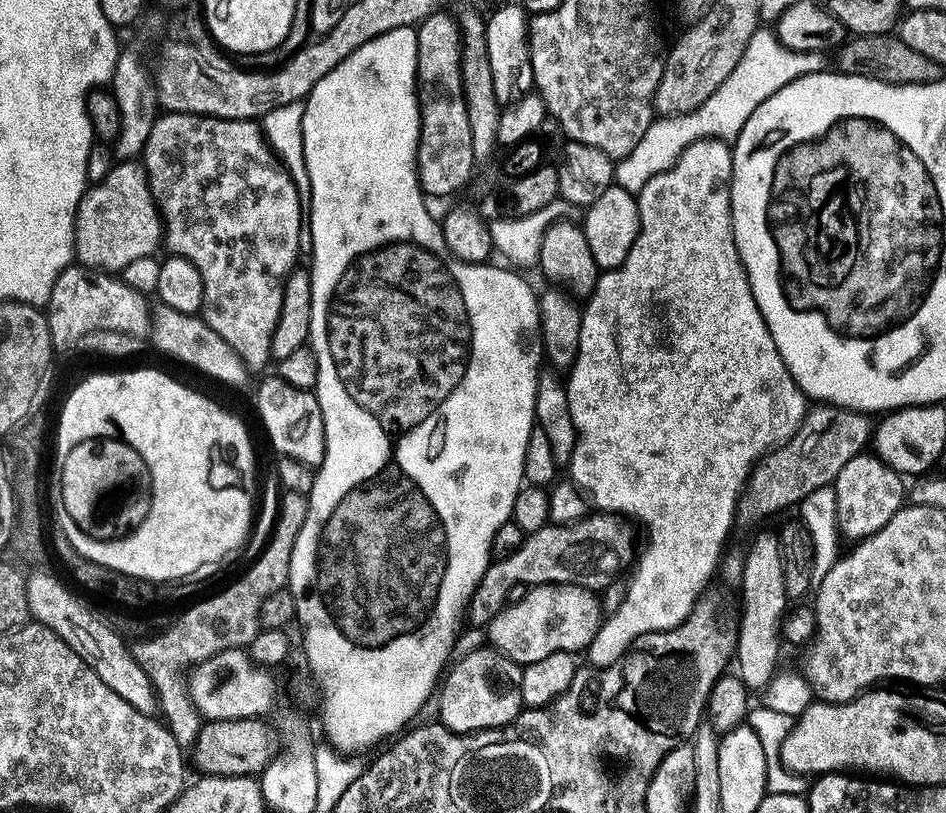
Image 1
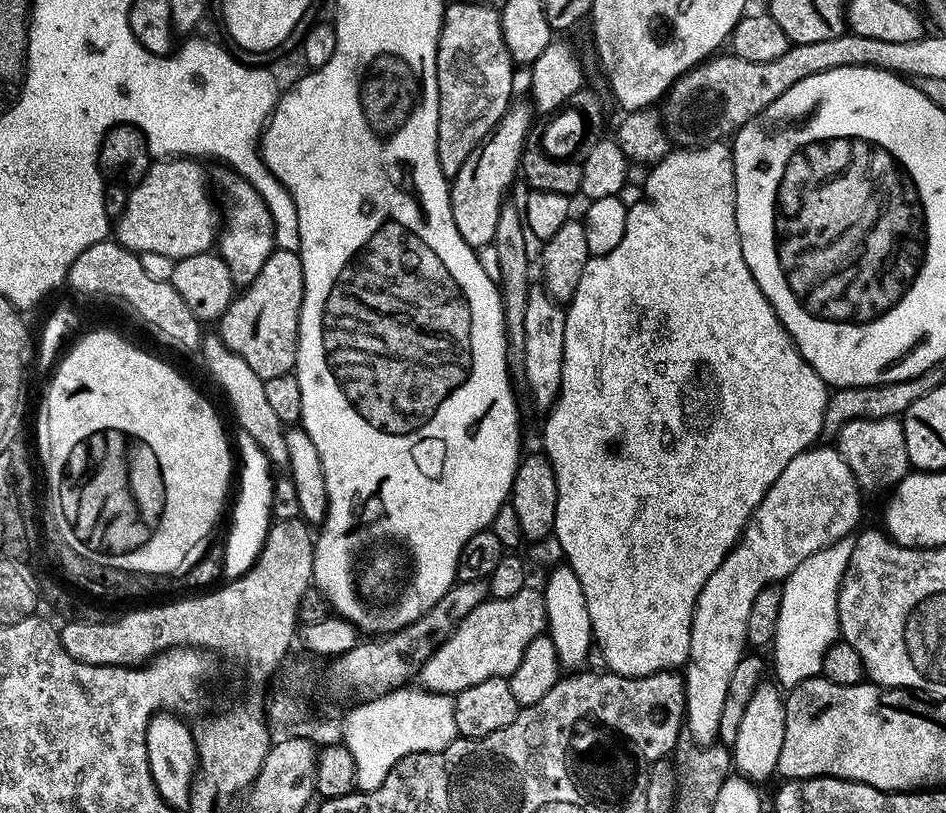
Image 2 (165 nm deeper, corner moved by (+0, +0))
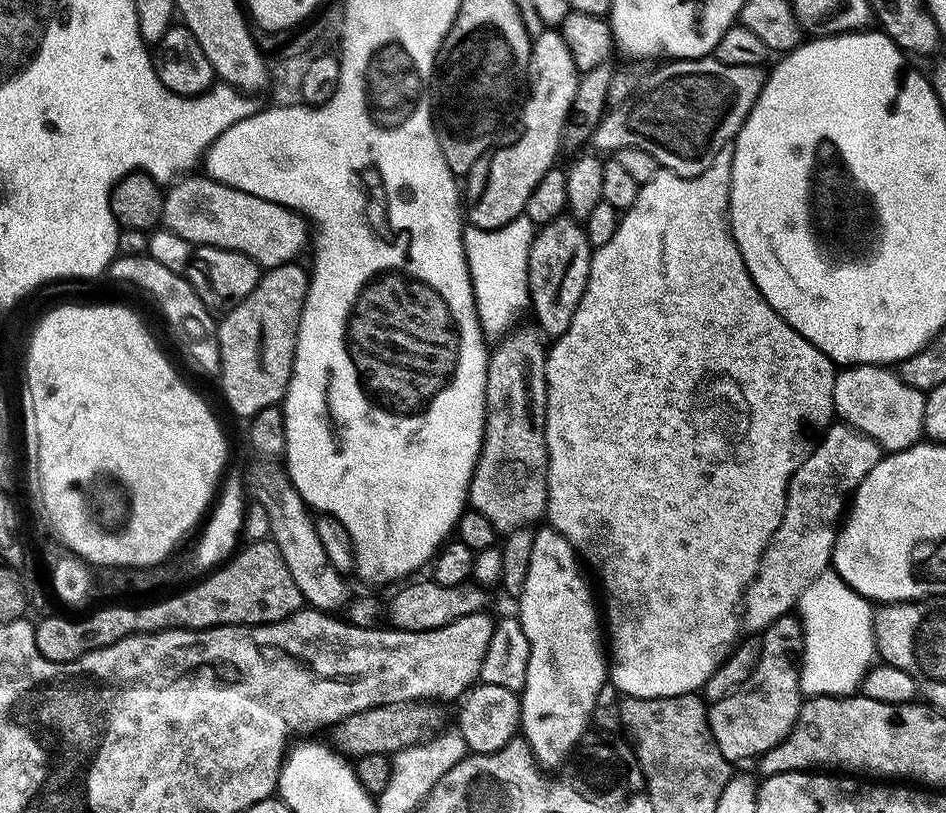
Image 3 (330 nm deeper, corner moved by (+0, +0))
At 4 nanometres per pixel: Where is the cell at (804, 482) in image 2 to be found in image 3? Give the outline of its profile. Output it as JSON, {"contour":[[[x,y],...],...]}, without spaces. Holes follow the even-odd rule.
{"contour":[[[843,422],[829,424],[819,440],[792,476],[782,522],[760,559],[756,577],[744,591],[742,624],[752,631],[749,633],[763,633],[770,622],[789,615],[799,605],[802,590],[806,590],[818,574],[829,571],[838,525],[845,515],[846,505],[866,474],[870,474],[882,458],[880,445]]]}

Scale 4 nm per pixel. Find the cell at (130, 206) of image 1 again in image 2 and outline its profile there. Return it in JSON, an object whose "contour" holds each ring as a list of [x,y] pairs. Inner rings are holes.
{"contour":[[[160,158],[152,162],[148,173],[131,185],[125,212],[114,224],[116,243],[137,254],[166,254],[175,261],[209,251],[218,240],[218,212],[212,209],[208,197],[209,177],[207,180],[196,164],[192,158]]]}

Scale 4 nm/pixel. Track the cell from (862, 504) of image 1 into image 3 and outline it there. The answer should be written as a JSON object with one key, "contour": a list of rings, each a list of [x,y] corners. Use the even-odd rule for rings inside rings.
{"contour":[[[853,364],[839,369],[834,378],[835,415],[843,423],[857,428],[885,453],[901,452],[921,443],[924,436],[925,393],[902,382],[891,367],[879,364]]]}

